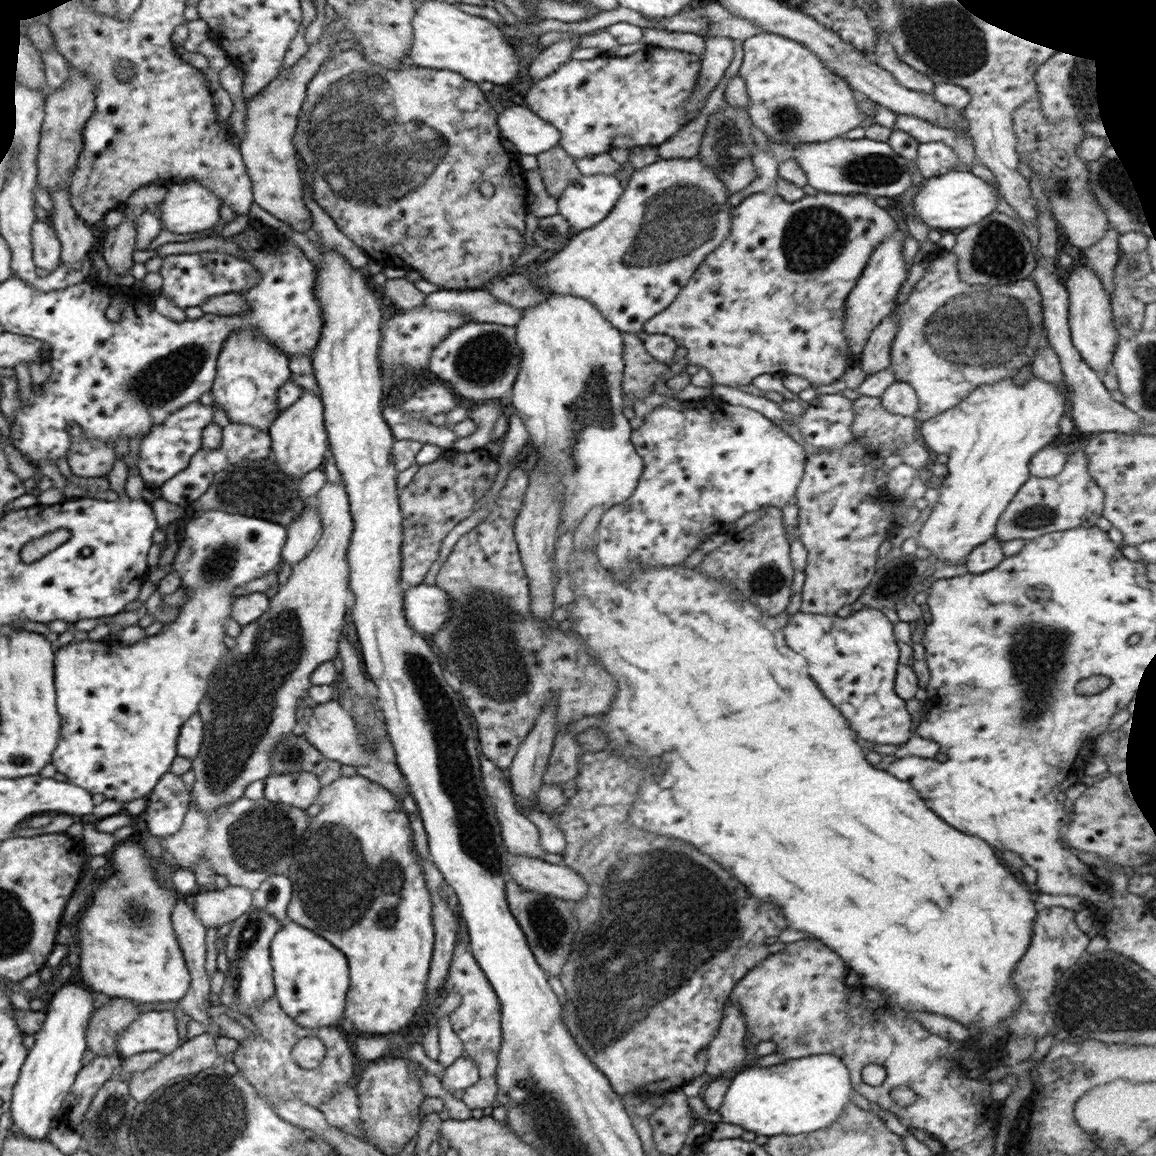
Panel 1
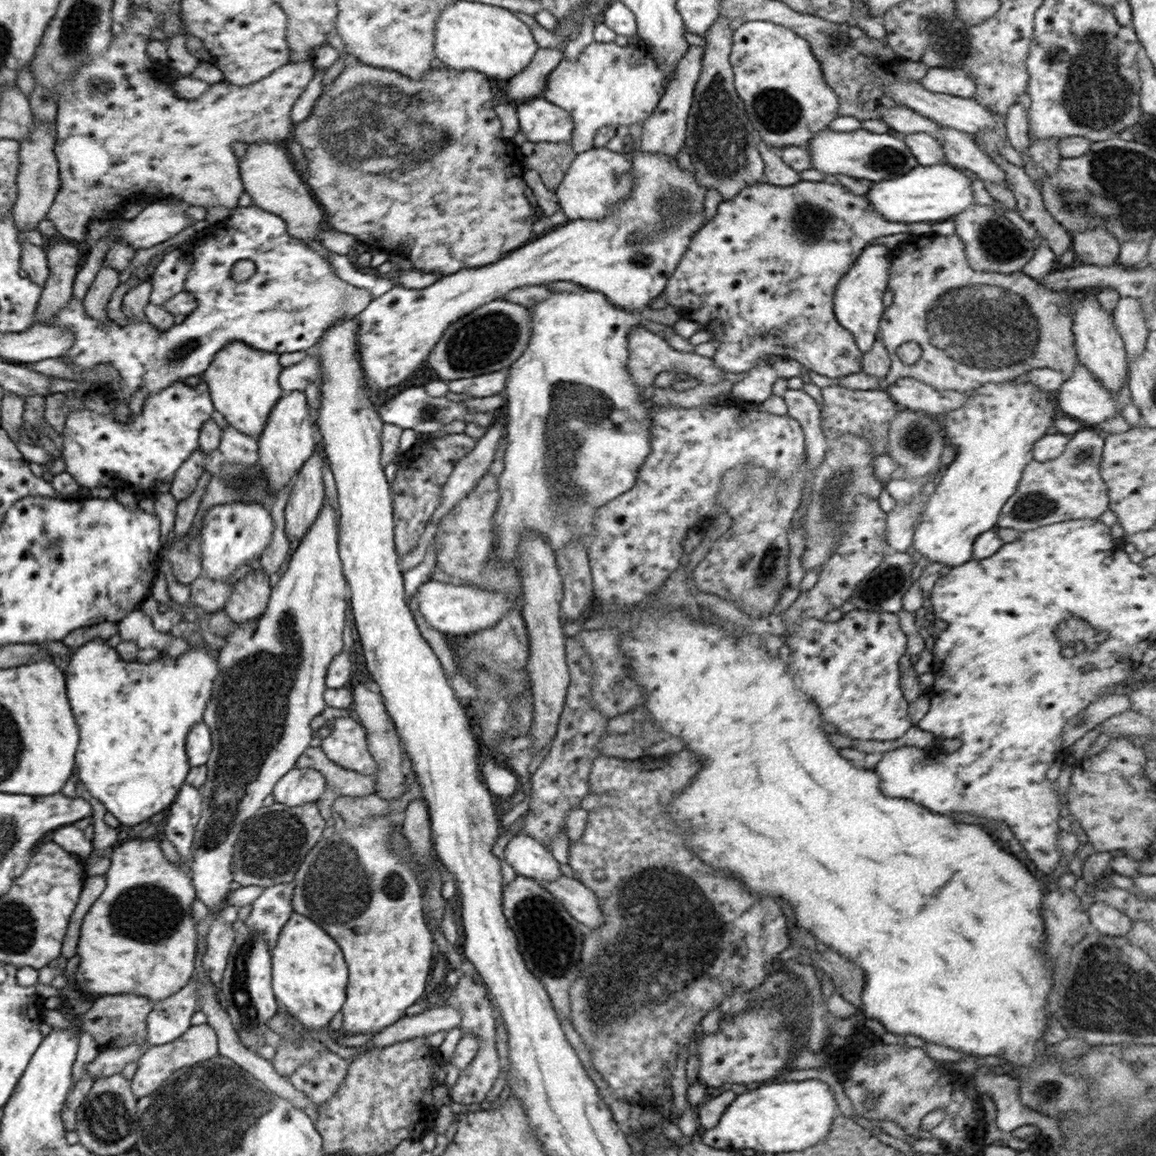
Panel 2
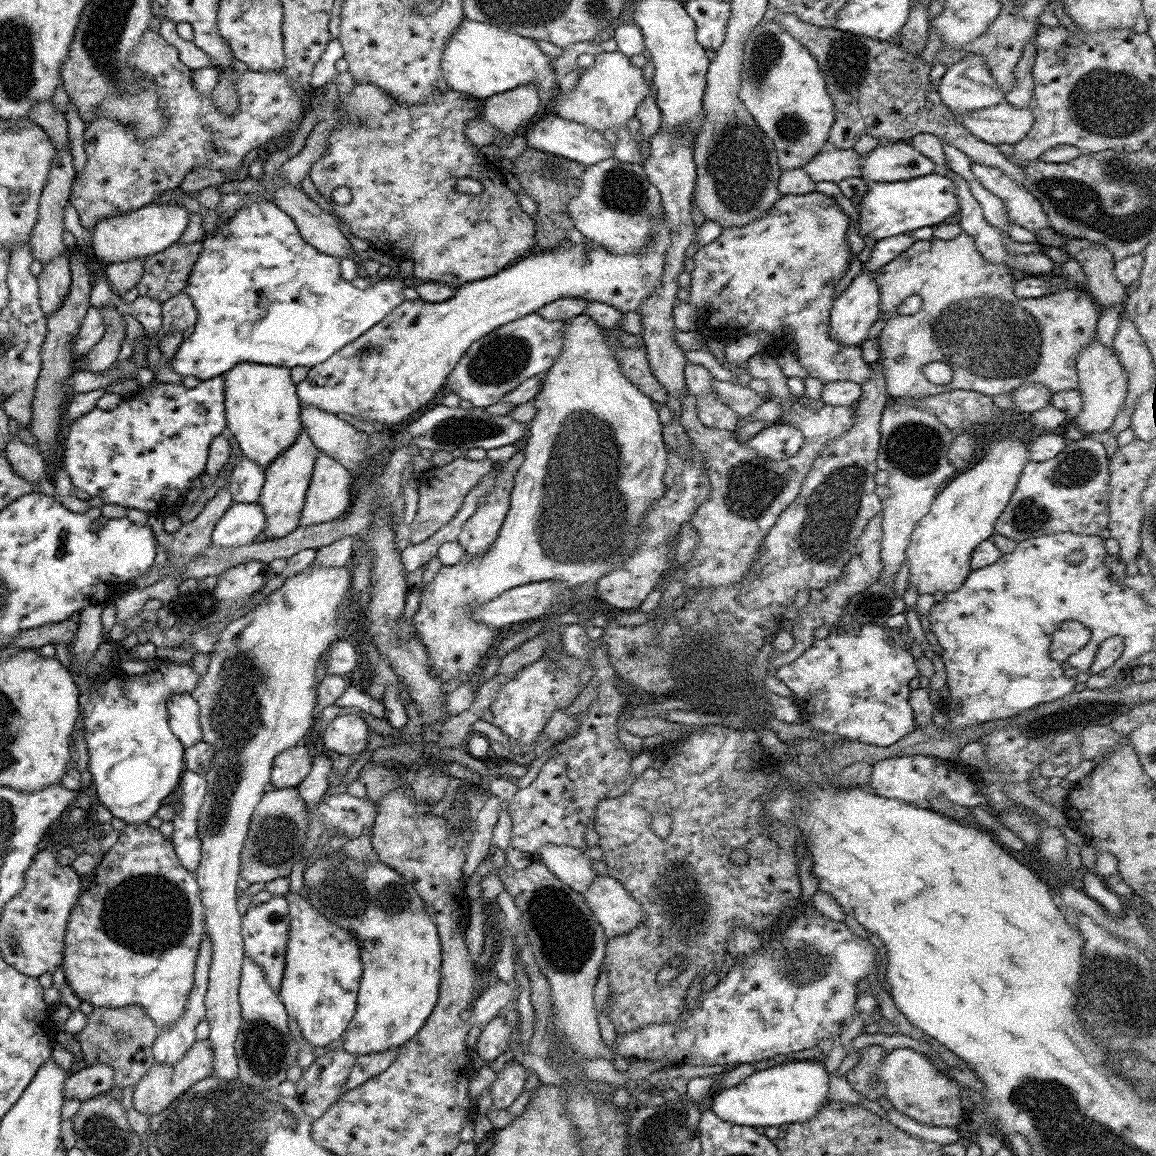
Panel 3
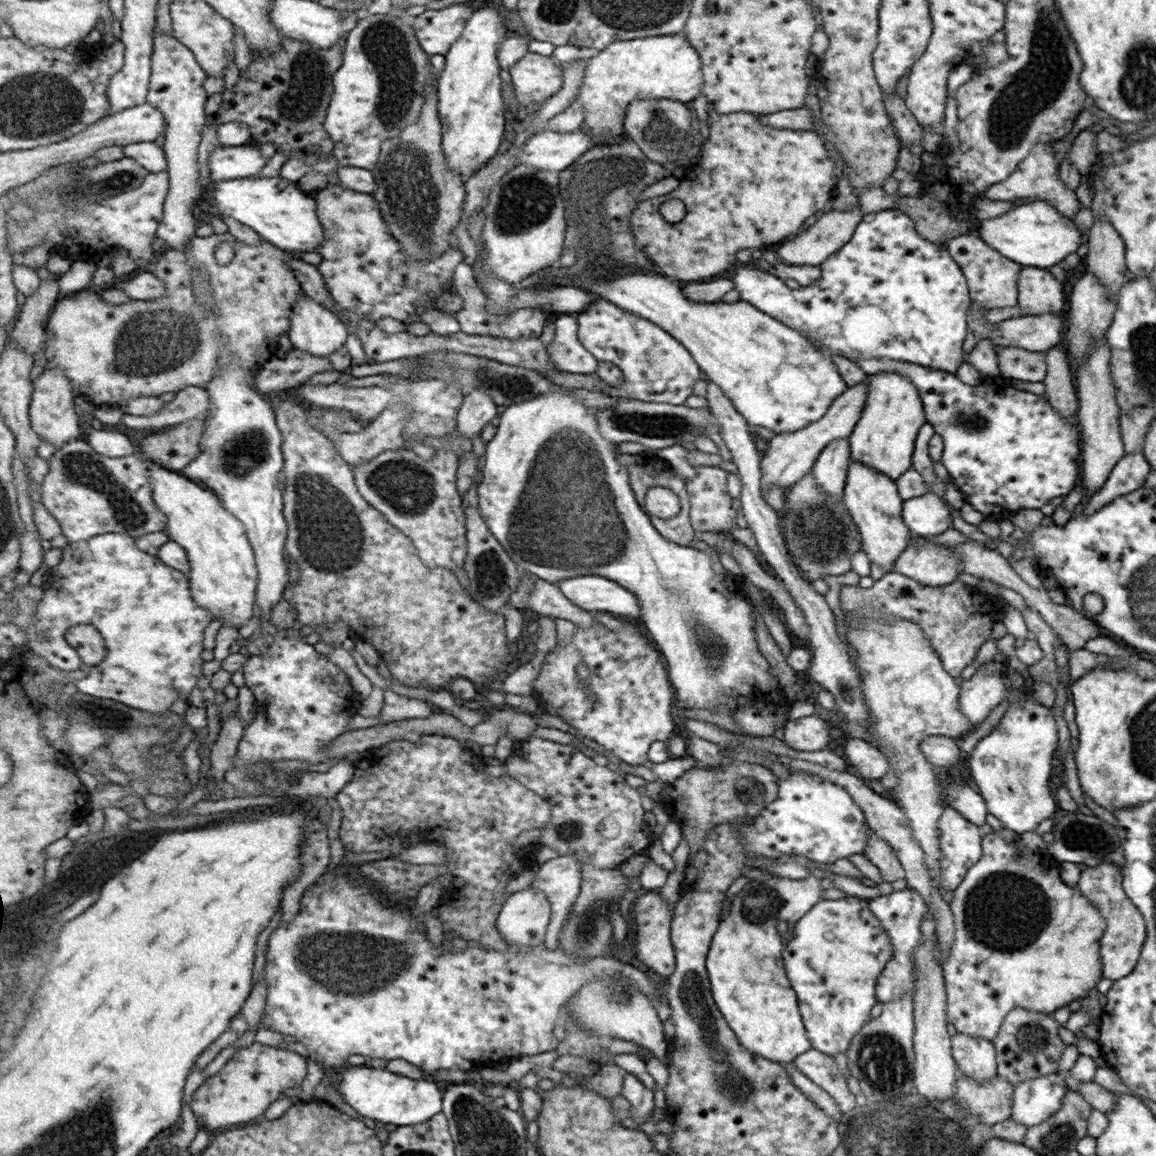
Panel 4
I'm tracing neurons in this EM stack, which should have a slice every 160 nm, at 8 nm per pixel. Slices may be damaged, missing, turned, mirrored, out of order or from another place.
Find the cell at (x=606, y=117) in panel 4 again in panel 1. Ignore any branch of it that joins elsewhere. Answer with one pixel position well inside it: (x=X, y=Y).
(x=445, y=38)

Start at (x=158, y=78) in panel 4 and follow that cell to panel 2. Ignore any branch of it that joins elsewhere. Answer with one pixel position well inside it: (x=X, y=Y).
(x=955, y=82)

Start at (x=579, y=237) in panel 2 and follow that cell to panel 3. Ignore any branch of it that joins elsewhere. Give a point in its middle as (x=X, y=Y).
(x=396, y=368)

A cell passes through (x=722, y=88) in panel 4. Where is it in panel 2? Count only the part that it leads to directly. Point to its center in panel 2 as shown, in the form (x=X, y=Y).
(x=390, y=21)

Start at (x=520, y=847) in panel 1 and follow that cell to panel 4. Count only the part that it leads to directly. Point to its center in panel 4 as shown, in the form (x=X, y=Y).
(x=560, y=878)

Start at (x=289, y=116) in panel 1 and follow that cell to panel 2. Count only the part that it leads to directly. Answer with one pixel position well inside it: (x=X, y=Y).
(x=271, y=180)

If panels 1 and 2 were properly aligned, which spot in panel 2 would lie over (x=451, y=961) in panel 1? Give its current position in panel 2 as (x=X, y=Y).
(x=442, y=957)

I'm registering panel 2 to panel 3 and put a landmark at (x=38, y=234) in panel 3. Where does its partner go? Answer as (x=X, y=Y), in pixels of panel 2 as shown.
(x=20, y=241)

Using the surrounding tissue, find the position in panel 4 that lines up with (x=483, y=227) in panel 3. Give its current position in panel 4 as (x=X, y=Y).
(x=672, y=227)

